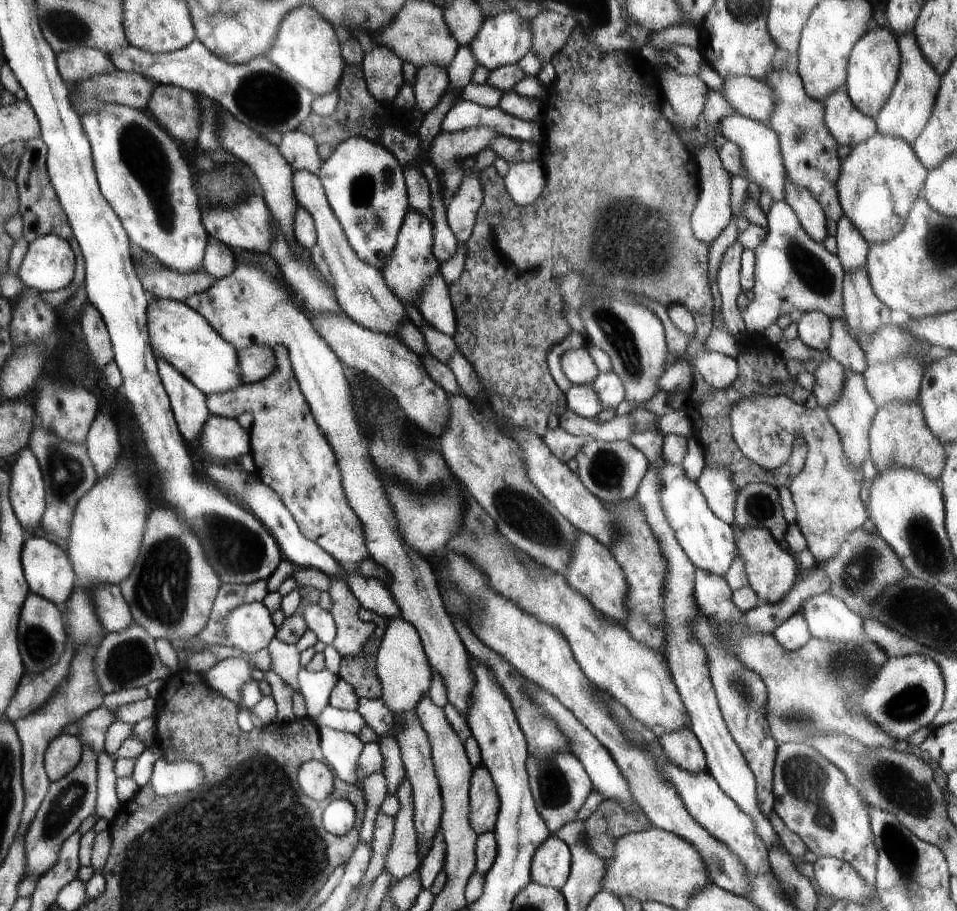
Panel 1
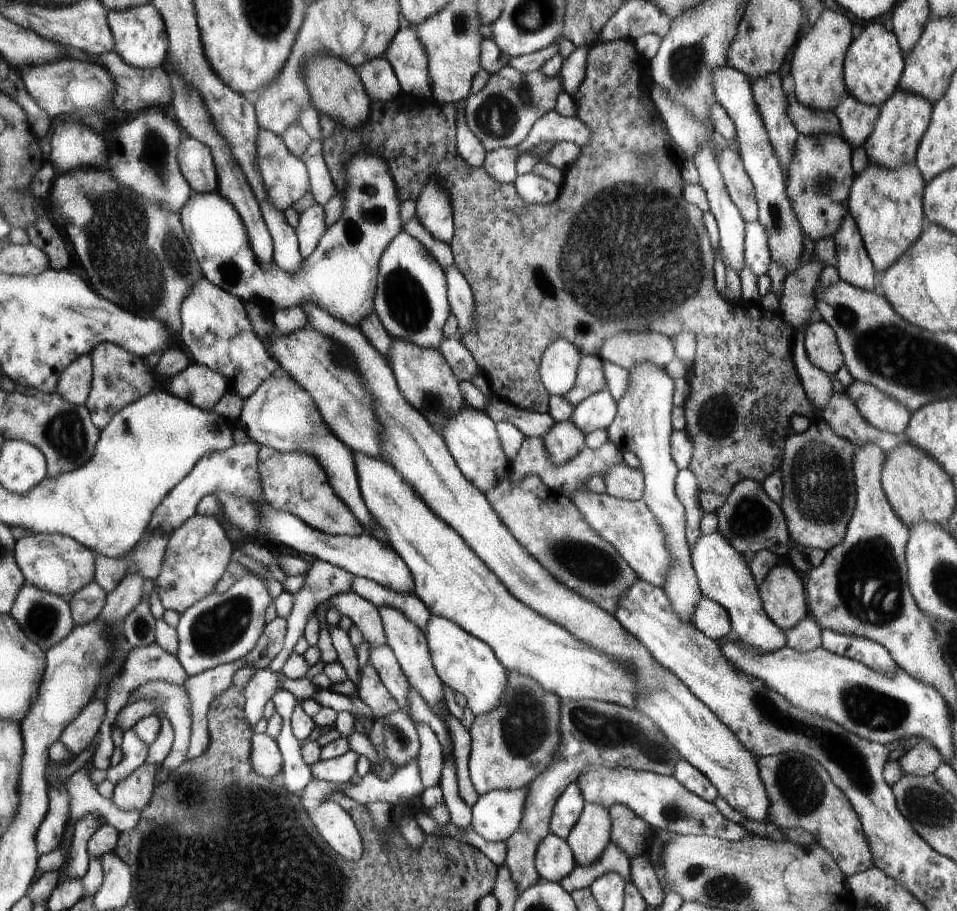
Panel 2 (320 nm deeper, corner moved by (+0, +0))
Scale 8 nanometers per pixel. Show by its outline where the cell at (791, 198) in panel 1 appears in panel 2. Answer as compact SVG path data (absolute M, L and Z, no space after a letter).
M779 73L756 79L752 88L753 100L768 131L776 158L786 174L799 132L788 116L789 100L782 89Z

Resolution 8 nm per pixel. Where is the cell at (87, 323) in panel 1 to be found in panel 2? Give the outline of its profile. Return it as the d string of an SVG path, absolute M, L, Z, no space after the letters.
M112 342L97 344L91 356L93 382L89 400L85 405L89 409L93 423L102 430L120 409L157 388L158 380L155 379L153 370L146 365L145 360Z

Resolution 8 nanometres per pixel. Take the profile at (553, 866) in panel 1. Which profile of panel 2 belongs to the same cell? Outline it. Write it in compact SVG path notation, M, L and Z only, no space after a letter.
M551 832L537 848L536 867L542 880L558 883L566 879L577 866L576 854L568 840Z

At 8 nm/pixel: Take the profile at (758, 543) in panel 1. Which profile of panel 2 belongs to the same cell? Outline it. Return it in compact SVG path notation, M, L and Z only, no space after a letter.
M776 564L759 587L766 612L784 631L806 618L808 598L804 598L804 584L794 568Z

